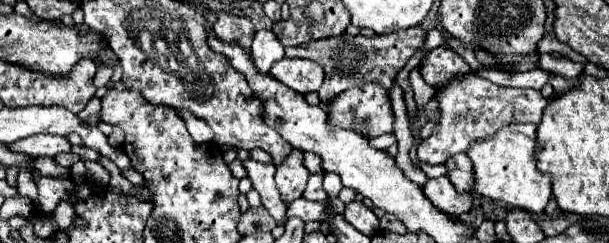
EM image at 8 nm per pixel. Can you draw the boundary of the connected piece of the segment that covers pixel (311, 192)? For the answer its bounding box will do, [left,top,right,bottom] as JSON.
[302,171,328,203]

